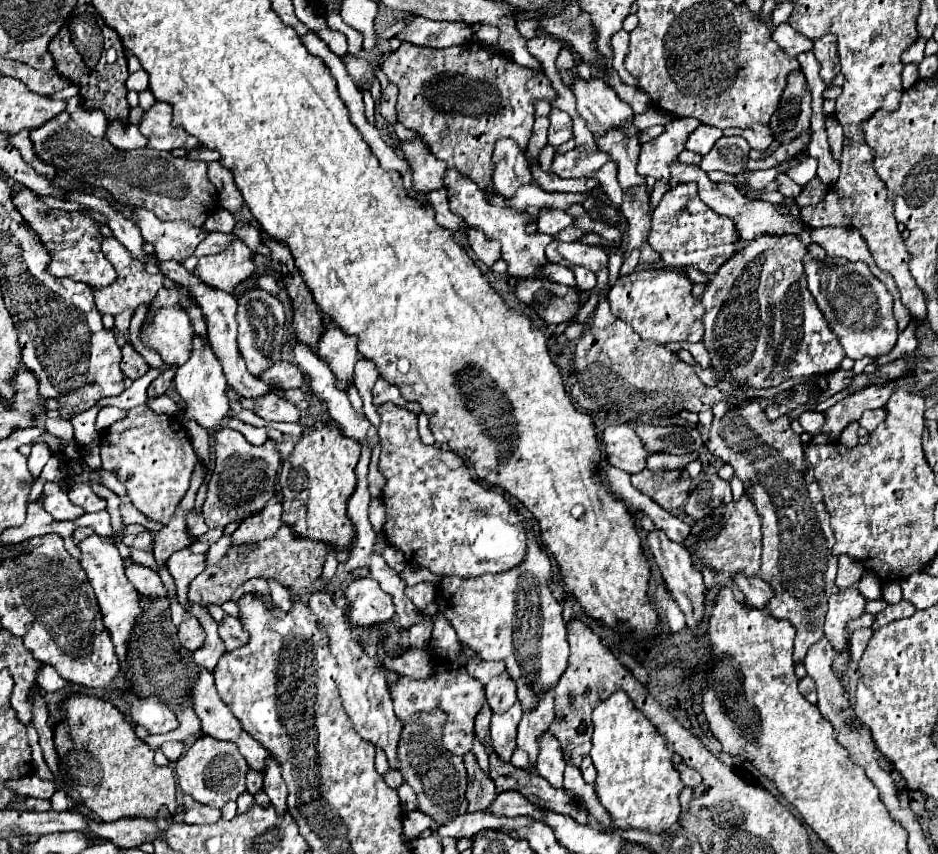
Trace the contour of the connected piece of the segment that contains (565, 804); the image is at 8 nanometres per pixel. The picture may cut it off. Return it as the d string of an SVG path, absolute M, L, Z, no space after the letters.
M484 741L484 747L490 755L490 777L496 783L496 793L500 791L518 791L522 793L530 803L538 807L546 807L554 813L562 813L566 817L572 817L574 821L586 825L588 813L578 805L578 799L568 795L564 789L552 787L544 777L526 773L524 769L516 769L510 763L504 763L490 747L490 741Z

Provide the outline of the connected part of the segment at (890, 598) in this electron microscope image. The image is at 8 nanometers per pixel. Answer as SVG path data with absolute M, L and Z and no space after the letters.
M890 583L890 585L886 585L884 589L882 589L882 595L884 595L884 601L886 603L900 603L902 601L902 589L900 589L900 583Z

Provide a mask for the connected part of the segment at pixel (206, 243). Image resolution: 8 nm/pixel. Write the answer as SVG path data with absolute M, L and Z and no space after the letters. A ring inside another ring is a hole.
M210 233L206 235L206 239L196 247L196 257L204 257L204 255L216 255L222 249L226 249L230 245L232 237L230 233Z

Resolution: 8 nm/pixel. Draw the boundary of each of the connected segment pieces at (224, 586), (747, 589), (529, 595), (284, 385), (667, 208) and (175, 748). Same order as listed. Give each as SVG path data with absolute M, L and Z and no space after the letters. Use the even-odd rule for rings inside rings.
M282 525L282 529L260 543L254 545L240 545L238 549L230 549L222 561L214 567L206 567L192 583L188 591L188 599L198 605L218 603L222 605L228 601L238 585L242 585L246 579L252 577L264 577L264 579L276 579L284 587L292 589L304 589L312 585L322 575L322 565L326 561L328 545L322 541L314 541L310 537L298 537L290 525Z
M734 577L734 581L740 587L740 591L744 593L746 603L750 607L764 609L768 605L768 601L774 597L772 587L766 581L762 581L760 577L752 577L752 579L748 579L748 577Z
M526 521L526 557L520 565L502 571L498 575L484 575L478 579L460 579L460 577L444 577L438 583L436 605L438 615L446 617L454 627L462 645L470 647L478 653L480 659L486 661L504 661L510 677L518 685L518 699L522 701L522 709L530 709L534 705L534 697L556 685L558 677L564 673L568 663L568 641L566 641L566 625L562 619L562 605L552 595L552 565L550 557L540 549L536 535L532 533L532 523Z
M284 359L272 363L258 379L268 383L272 389L292 389L292 387L300 387L304 383L300 367L296 363L284 361Z
M690 183L676 185L676 187L670 187L666 191L662 201L654 209L652 231L648 235L650 245L660 253L666 267L676 269L676 271L684 271L688 267L694 267L694 269L698 269L698 271L702 271L706 275L712 275L728 257L732 257L736 253L736 247L734 247L736 239L738 239L738 231L734 229L734 223L728 217L722 217L722 215L714 213L708 205L702 205L702 201L698 197L698 191Z
M176 741L164 743L164 745L160 745L160 751L168 757L168 761L174 763L174 761L184 753L184 743L176 743Z

